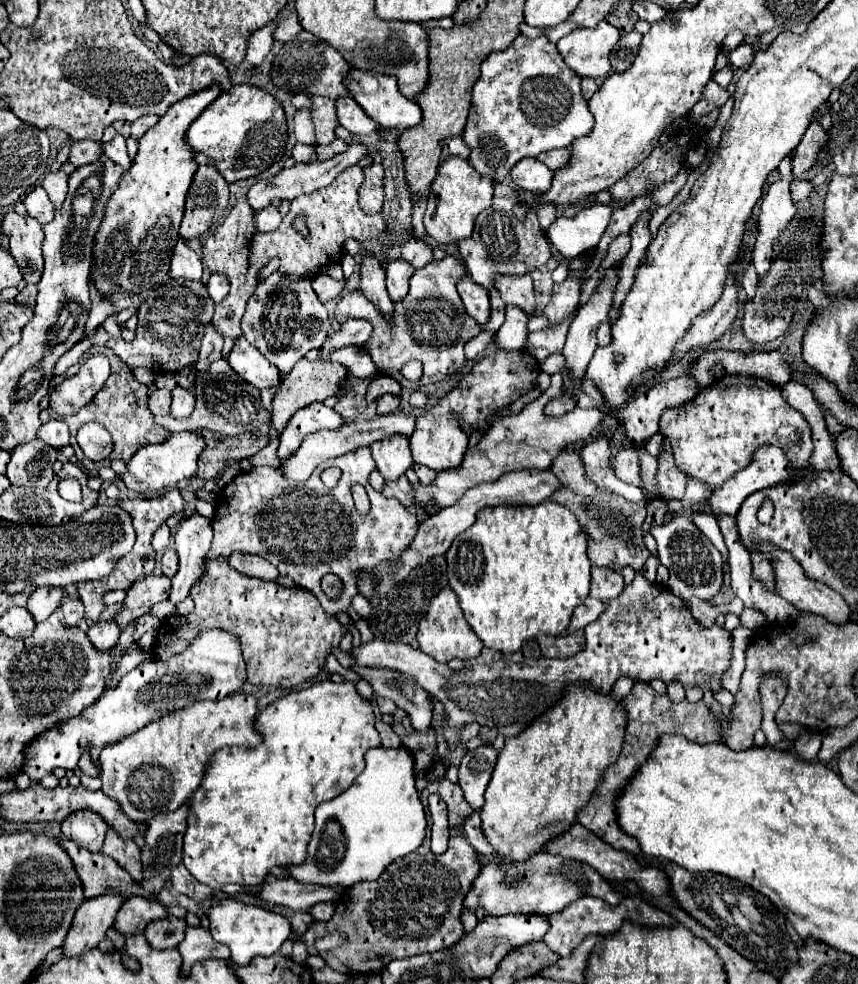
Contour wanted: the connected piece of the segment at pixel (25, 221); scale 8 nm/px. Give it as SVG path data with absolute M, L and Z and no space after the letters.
M10 211L2 221L2 229L10 239L10 253L16 255L18 261L30 261L30 267L24 269L24 281L38 283L44 269L42 225L28 215L22 217Z

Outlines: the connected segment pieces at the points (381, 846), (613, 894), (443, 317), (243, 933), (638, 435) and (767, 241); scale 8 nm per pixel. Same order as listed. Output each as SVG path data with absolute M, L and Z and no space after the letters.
M374 747L366 753L366 769L356 777L356 781L338 797L324 801L316 809L316 829L308 845L308 859L302 865L288 867L290 877L302 883L316 883L326 887L352 887L358 881L374 881L398 857L404 857L420 847L424 841L426 817L416 789L414 757L406 747L386 749Z
M540 851L532 855L526 863L514 863L514 865L498 865L496 861L490 861L480 875L476 877L470 893L464 899L464 909L478 909L482 907L488 915L508 915L508 913L524 913L524 915L550 915L556 911L562 911L572 901L590 895L604 899L606 903L618 905L620 893L590 865L566 859L562 855L550 855L546 851Z
M446 255L442 261L432 261L426 267L414 271L414 275L410 277L410 293L404 301L394 305L394 325L388 325L372 303L368 303L366 299L350 301L350 295L344 295L338 301L334 319L340 323L344 323L346 317L360 317L370 321L374 331L372 339L366 345L366 351L370 353L378 369L394 377L402 387L410 385L410 381L406 381L400 373L400 369L410 359L418 359L424 365L424 375L418 381L418 385L438 383L464 365L466 341L470 341L482 331L482 327L464 311L462 299L456 291L458 279L466 275L468 273L464 263L456 255Z
M230 897L216 899L216 903L208 909L208 919L210 919L212 937L230 947L232 961L238 966L248 965L250 959L256 955L264 955L264 957L274 955L292 933L292 925L284 915L262 909L258 905L250 905L250 903L246 905Z
M676 377L670 381L658 381L650 385L640 397L632 399L628 405L620 407L620 421L626 427L626 435L640 443L658 433L660 415L666 407L690 401L698 391L692 387L690 377Z
M780 179L776 185L770 185L764 195L762 211L758 219L760 233L752 247L752 263L758 271L758 277L762 277L764 271L770 269L770 261L774 255L774 243L796 215L796 207L790 199L788 187L790 187L790 181Z

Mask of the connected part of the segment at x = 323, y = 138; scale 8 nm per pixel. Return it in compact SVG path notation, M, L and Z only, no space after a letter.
M312 95L312 121L314 121L314 145L330 145L336 135L334 129L340 125L336 119L336 101L322 95Z

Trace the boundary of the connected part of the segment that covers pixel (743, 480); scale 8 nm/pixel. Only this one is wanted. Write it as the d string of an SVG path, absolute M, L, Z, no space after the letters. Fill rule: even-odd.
M772 445L758 447L756 453L752 455L750 465L746 465L746 467L740 469L736 475L732 475L732 477L708 499L710 511L712 511L712 505L714 505L714 517L716 517L716 519L720 519L720 517L734 517L748 495L752 495L754 491L760 491L760 489L766 489L766 487L784 483L784 479L788 481L790 475L792 475L792 471L790 471L788 459L786 459L784 453L780 453L778 447L772 447Z

